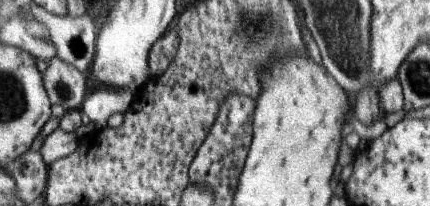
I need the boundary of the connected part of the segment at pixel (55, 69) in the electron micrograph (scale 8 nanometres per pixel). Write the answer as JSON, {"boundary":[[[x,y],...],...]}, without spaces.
{"boundary":[[[51,58],[47,63],[47,69],[43,72],[43,88],[47,90],[47,96],[51,104],[59,104],[66,110],[76,110],[85,100],[85,90],[87,90],[87,73],[82,73],[71,64],[65,63],[61,58]]]}

